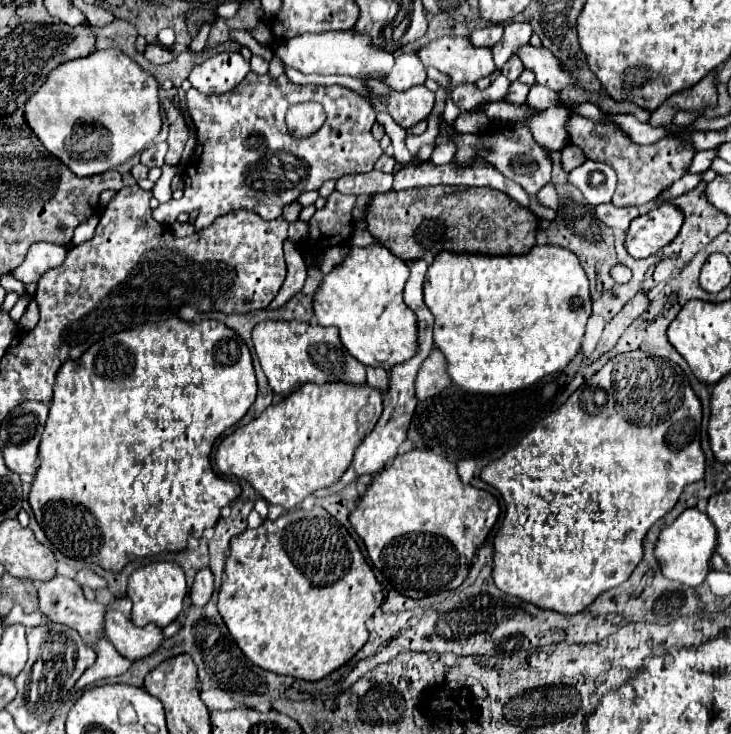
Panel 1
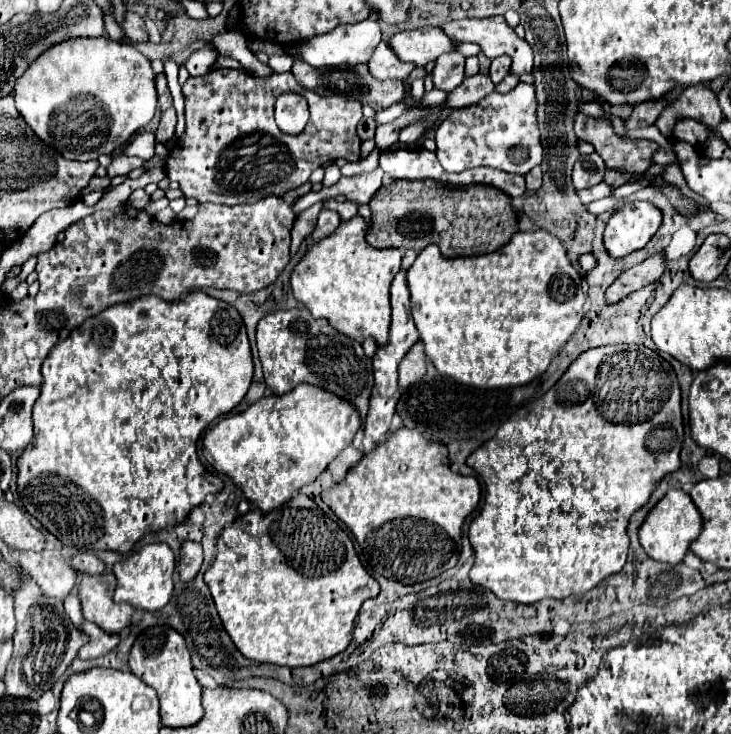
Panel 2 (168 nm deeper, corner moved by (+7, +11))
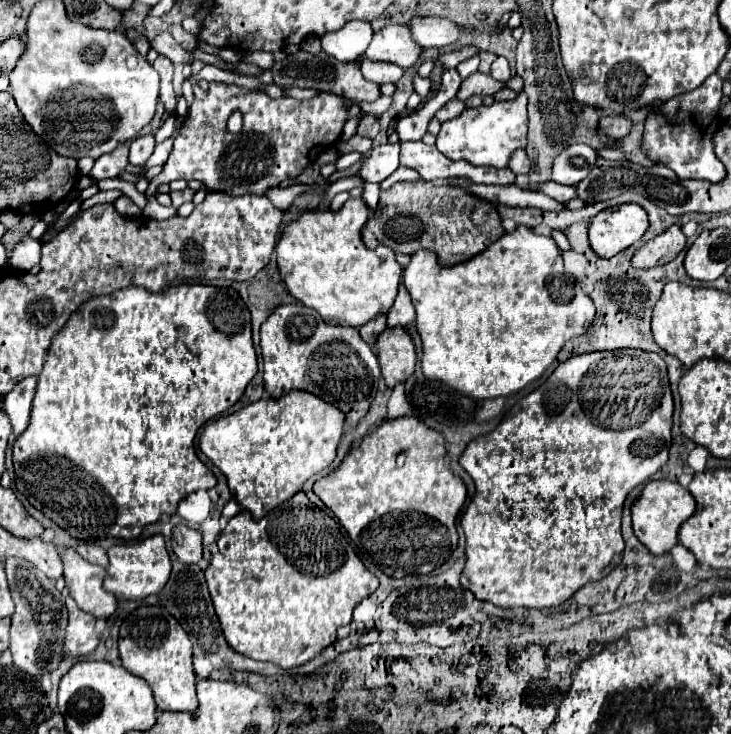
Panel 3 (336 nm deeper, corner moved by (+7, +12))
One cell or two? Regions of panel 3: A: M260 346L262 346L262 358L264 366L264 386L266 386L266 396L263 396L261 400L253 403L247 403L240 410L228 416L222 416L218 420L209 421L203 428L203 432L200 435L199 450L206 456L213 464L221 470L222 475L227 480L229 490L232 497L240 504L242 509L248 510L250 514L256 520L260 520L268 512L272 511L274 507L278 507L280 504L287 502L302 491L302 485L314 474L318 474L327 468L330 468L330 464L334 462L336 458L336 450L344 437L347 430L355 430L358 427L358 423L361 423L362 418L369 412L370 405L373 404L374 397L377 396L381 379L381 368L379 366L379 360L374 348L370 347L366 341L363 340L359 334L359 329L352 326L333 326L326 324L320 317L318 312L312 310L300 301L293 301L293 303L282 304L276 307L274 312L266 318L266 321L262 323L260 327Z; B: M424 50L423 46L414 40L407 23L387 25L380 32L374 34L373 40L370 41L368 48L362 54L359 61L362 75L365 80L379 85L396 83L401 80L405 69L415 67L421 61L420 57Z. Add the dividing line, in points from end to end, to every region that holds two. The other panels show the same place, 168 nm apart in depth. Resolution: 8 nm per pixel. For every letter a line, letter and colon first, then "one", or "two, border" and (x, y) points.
A: two, border (267, 395), (277, 397), (292, 389), (312, 391), (333, 403), (343, 413), (348, 429)
B: two, border (361, 59), (369, 57), (376, 60), (390, 61), (405, 68)

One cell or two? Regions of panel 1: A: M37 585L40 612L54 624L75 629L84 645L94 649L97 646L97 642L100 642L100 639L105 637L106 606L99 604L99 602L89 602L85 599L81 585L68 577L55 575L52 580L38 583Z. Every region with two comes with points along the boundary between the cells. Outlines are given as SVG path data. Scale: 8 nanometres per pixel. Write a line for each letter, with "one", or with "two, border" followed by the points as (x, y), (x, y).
A: one

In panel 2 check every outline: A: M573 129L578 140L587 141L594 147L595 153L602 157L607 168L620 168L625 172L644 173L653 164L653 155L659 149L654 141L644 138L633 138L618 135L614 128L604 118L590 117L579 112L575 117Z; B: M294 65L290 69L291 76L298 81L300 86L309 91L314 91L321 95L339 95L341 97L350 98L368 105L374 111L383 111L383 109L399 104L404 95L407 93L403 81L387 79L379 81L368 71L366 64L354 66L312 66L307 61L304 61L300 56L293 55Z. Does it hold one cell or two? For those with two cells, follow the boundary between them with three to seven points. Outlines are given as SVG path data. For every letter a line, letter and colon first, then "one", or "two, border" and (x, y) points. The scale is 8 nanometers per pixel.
A: one
B: one

